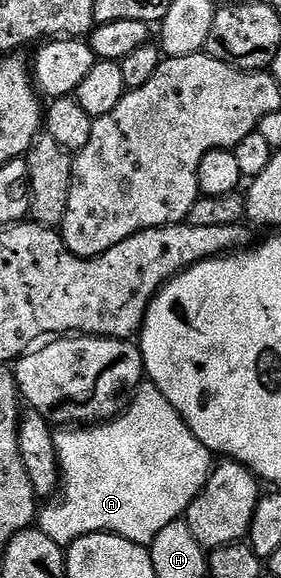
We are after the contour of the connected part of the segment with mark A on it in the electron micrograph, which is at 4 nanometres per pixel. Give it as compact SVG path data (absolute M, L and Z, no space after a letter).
M152 383L138 385L131 400L116 417L104 423L94 423L88 427L62 428L60 431L54 432L53 443L57 452L57 466L61 468L61 480L59 492L46 504L50 505L46 509L44 506L40 510L39 528L45 532L47 539L55 539L55 543L62 547L68 547L79 538L92 533L118 533L123 539L131 539L131 543L136 545L146 547L152 545L155 535L159 535L159 531L163 531L163 527L167 527L167 523L175 523L188 514L189 504L203 491L215 464L214 454L210 453L207 447L203 447L203 443L199 443L199 439L195 439L195 435L191 435L191 431L187 427L187 423L183 423L179 411L175 411L175 407L171 407L171 403L167 403L163 391L159 391Z

